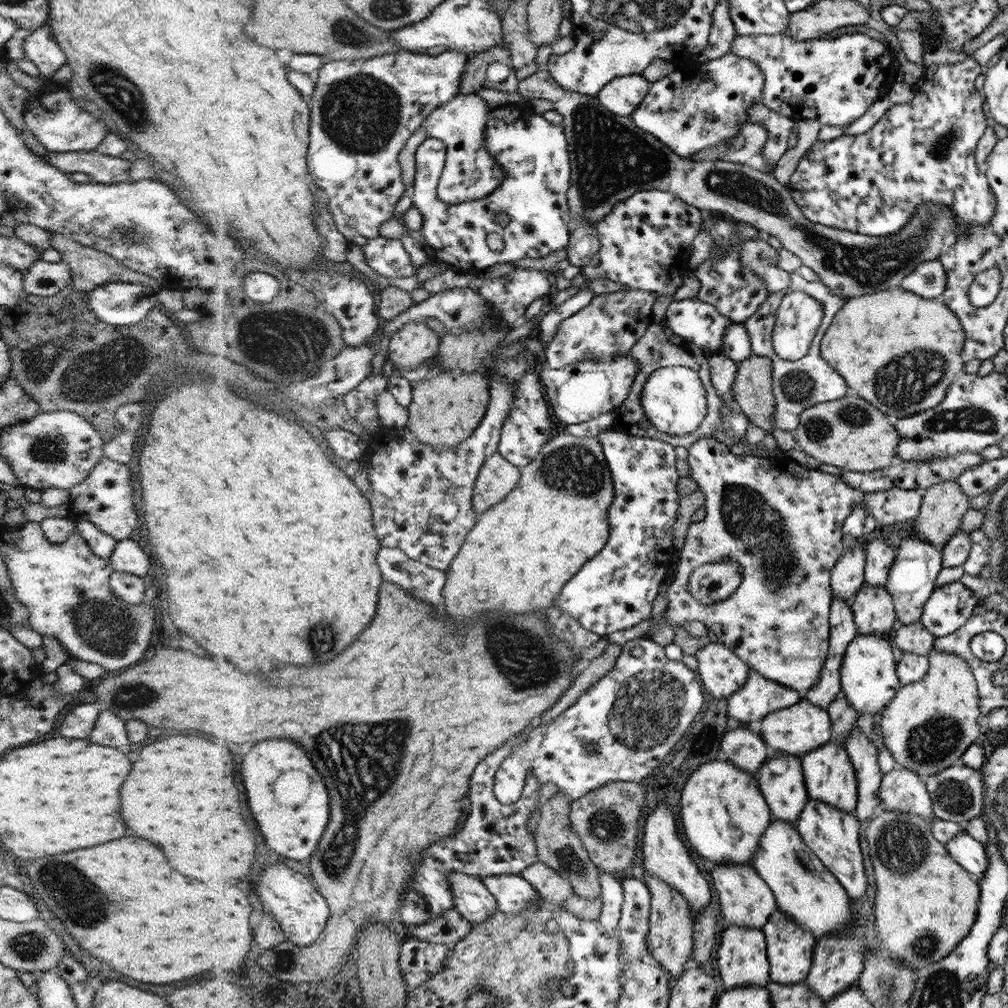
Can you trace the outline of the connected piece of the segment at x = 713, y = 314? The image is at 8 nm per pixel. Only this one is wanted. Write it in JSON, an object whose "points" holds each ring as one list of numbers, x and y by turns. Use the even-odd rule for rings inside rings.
{"points":[[697,297,674,300,665,312,664,324,680,339,701,347,710,354,722,348,724,334,734,322,722,316,715,306]]}

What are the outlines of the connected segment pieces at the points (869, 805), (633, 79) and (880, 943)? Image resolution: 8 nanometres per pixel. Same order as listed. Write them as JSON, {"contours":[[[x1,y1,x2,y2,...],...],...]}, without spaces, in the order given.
{"contours":[[[856,726,851,728,845,744,857,772,859,800,854,814,862,822,870,819,876,808,882,804,878,794,883,779,879,767,879,754,868,735]],[[642,74,621,76,606,84,596,97,615,115,631,117,647,95,650,83]],[[885,811,878,818,870,819,866,835,877,886,873,910,875,921,871,932,877,948,905,962,914,970,938,963,955,951,962,943,962,938,971,933,978,918,978,892,982,892,982,889,950,855,947,846,936,841,931,824,918,815]]]}

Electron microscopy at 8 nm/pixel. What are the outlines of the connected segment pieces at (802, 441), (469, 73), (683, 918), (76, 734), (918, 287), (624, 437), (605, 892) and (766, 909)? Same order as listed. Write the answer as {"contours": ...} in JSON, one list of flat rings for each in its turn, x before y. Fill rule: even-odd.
{"contours":[[[848,394,840,400,807,408,799,416,799,424,793,433,798,449,823,464,845,471,873,472,890,466,892,458,899,454,899,434,886,415,862,397]],[[507,42,474,55,468,60,463,76,462,94,477,93,480,88,494,88,500,92,517,92,519,80,512,68]],[[644,872,648,888,651,889,651,926,648,929,647,946,651,955,659,960,665,971,669,972,670,982,679,979,685,971,686,962,692,954,692,912,687,898,671,884,660,877]],[[96,703,77,705,60,724,60,734,66,738,86,738,94,730,98,720,99,708]],[[939,258,929,260,920,263,899,286,930,300,940,299,943,292,947,290,947,272]],[[605,429,597,436,603,445,607,463,612,464,611,476,616,476,616,504,612,505,612,540,574,575,563,588,554,606,564,609,585,629,601,637,616,631,636,627,656,612,656,597,660,586,668,584,668,568,676,560,677,536,675,520,678,518,679,500,676,454,669,440,656,440]],[[598,870,601,884,601,911,597,916,597,924,604,933,614,933,619,925,621,906,623,903,623,888,621,878,616,878,606,871]],[[718,864,718,866,710,867,710,876,712,877,712,886,718,893,722,914,730,924,763,930,770,916,778,910,775,893,759,876,753,865]]]}

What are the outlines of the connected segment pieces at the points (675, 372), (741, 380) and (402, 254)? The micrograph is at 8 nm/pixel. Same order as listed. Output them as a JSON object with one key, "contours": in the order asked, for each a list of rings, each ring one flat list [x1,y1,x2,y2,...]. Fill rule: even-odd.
{"contours":[[[672,365,666,371,651,376,642,387,641,401,644,412,646,412,648,420,651,421,654,428,664,432,669,437,684,436,694,432,707,413,707,395,701,384,699,374,695,370,684,366]],[[752,355,742,362,734,382,735,404,757,427,769,434,776,429,773,424,775,414,774,364,768,358]],[[380,236,371,240,362,249,368,264,380,275,390,278,418,275,419,267,400,238]]]}

